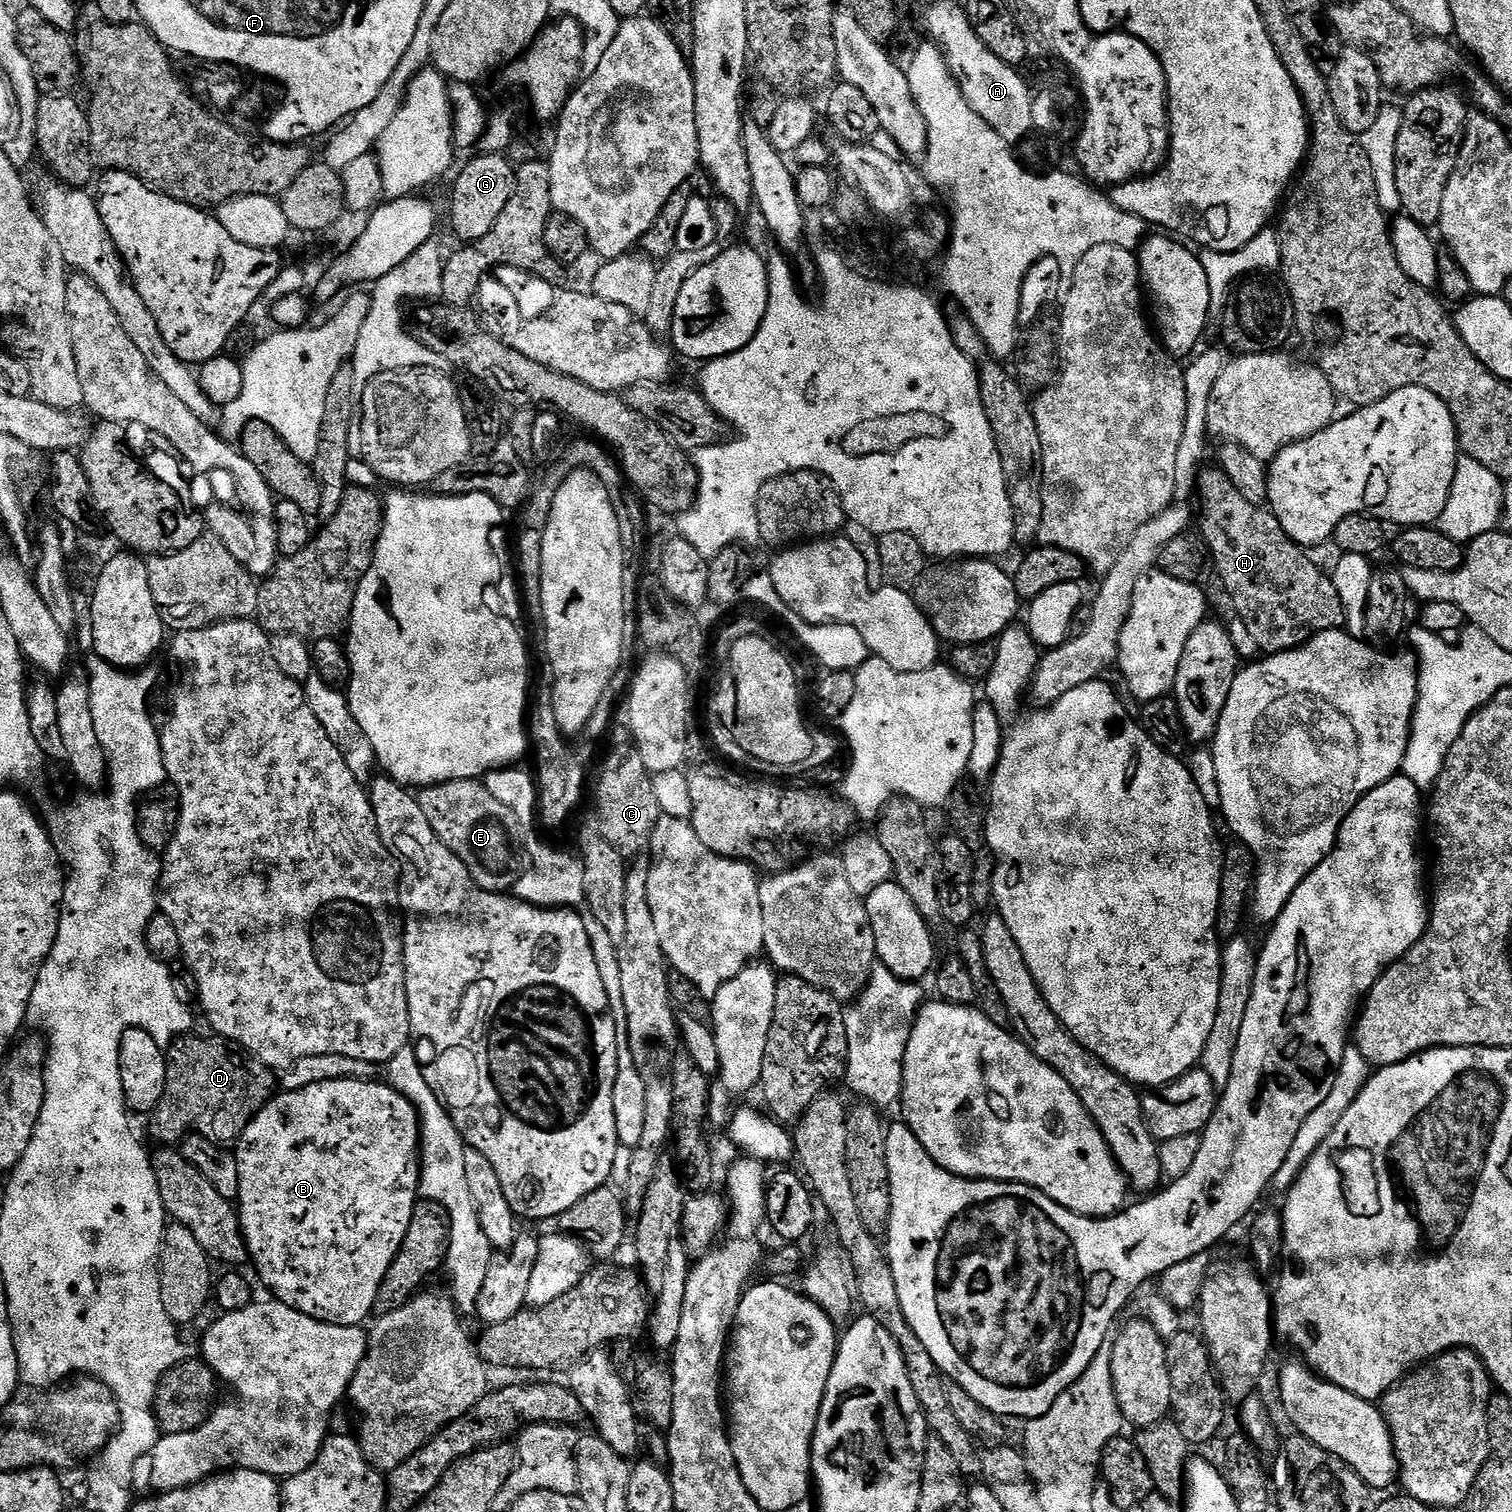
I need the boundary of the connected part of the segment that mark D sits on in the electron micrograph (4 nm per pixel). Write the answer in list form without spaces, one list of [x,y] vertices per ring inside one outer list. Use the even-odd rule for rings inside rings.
[[[189,1034],[173,1039],[172,1045],[167,1045],[166,1059],[168,1061],[168,1069],[166,1070],[166,1086],[164,1087],[164,1093],[162,1098],[158,1102],[158,1106],[147,1117],[148,1120],[148,1132],[157,1140],[157,1145],[160,1146],[176,1146],[183,1141],[184,1137],[189,1133],[205,1136],[210,1142],[219,1144],[221,1146],[231,1145],[233,1142],[239,1141],[240,1136],[246,1130],[246,1126],[252,1121],[256,1115],[260,1113],[265,1106],[272,1101],[272,1097],[277,1095],[278,1092],[278,1076],[273,1069],[267,1068],[261,1060],[256,1059],[254,1056],[248,1055],[243,1048],[215,1035],[207,1034],[208,1036],[196,1036],[197,1034]]]

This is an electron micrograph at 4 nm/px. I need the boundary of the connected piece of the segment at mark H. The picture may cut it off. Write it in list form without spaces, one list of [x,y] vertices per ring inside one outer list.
[[[1219,466],[1206,469],[1196,488],[1200,491],[1201,508],[1198,535],[1210,550],[1215,575],[1224,583],[1224,592],[1236,611],[1235,619],[1250,630],[1261,653],[1293,652],[1295,648],[1304,647],[1304,641],[1317,632],[1345,627],[1342,598],[1338,598],[1338,590],[1334,590],[1331,575],[1327,571],[1320,572],[1319,566],[1308,557],[1311,555],[1282,530],[1282,522],[1278,522],[1273,512],[1267,507],[1251,505]]]

